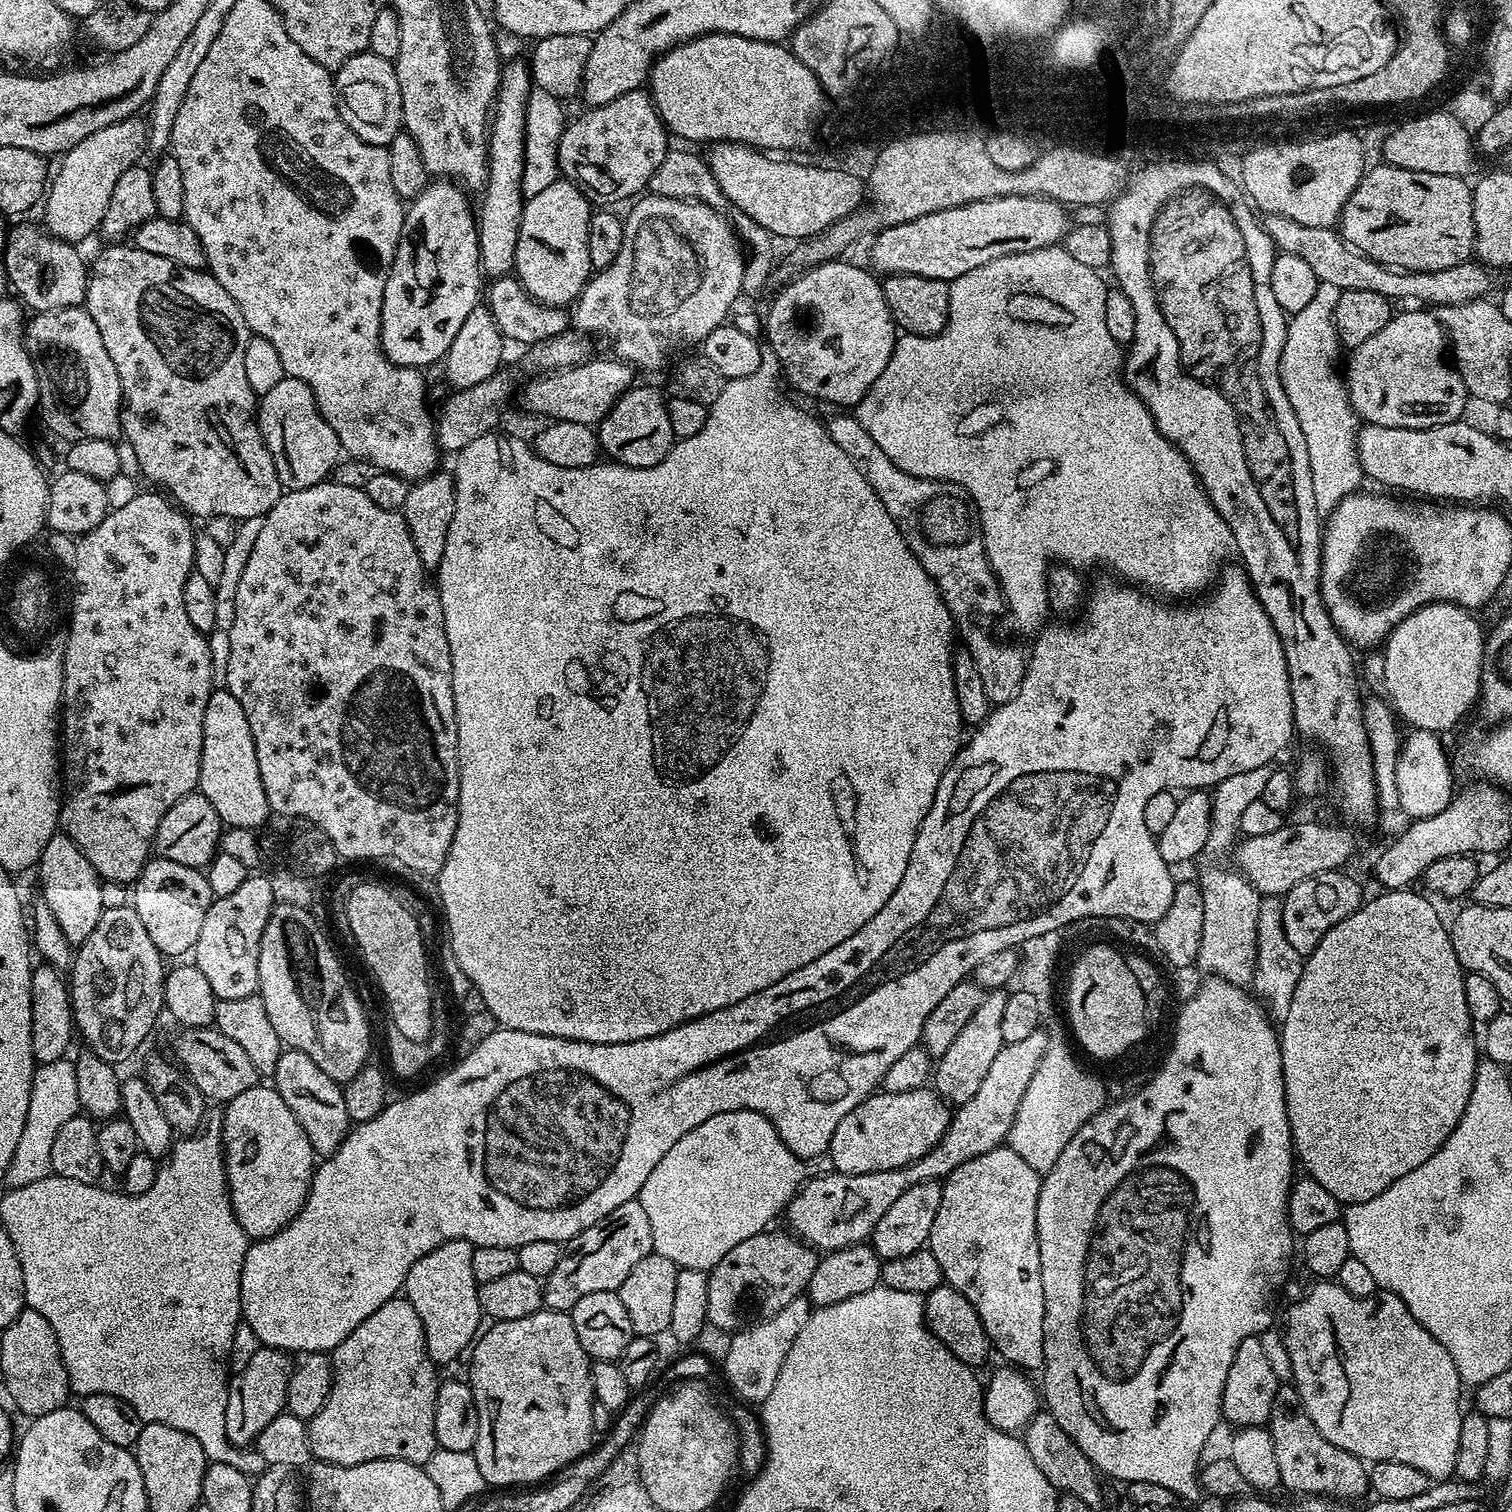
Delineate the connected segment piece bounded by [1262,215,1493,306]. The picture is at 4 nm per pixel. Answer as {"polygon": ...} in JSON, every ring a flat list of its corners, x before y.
{"polygon":[[1265,215,1262,223,1277,253,1285,252,1303,258,1321,284,1341,290,1374,290,1374,294,1382,294,1393,302,1421,300,1424,306,1443,306,1487,297,1492,288,1493,273,1479,262,1465,262,1450,266,1450,270,1437,272,1405,272,1374,262,1347,244,1335,227,1302,226,1302,222,1294,222,1294,218,1270,215]]}

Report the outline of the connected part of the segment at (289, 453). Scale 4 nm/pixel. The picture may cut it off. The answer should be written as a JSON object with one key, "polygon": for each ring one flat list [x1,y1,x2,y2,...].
{"polygon":[[285,376,278,386,266,390,266,394,258,400,256,421,274,458,274,470,278,470,281,489,302,490,306,486,320,484,333,475,332,467,336,459,342,456,338,434,334,434,322,418,320,407,306,382]]}

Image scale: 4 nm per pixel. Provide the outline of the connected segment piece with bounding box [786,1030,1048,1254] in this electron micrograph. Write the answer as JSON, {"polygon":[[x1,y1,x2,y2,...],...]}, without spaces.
{"polygon":[[1037,1030,1022,1042,1004,1043,990,1065,986,1078,982,1078,974,1098,951,1113,946,1134,926,1155,904,1168,894,1170,849,1176,845,1172,832,1170,829,1176,813,1175,788,1203,787,1227,804,1243,824,1254,837,1252,851,1244,865,1243,871,1237,874,1226,878,1226,878,1218,882,1218,882,1214,886,1214,886,1210,890,1210,892,1203,901,1194,906,1194,910,1186,931,1180,943,1181,945,1176,958,1170,962,1162,970,1162,970,1158,978,1158,1007,1141,1014,1114,1018,1106,1025,1103,1024,1094,1047,1052,1048,1036,1044,1030]]}

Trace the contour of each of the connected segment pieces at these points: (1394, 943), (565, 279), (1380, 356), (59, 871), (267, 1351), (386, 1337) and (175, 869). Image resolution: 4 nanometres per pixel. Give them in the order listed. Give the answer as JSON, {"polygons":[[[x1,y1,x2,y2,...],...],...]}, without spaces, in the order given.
{"polygons":[[[1384,890,1373,898,1365,899,1354,914,1342,918,1338,926,1334,926,1318,942,1318,946,1304,960,1302,976,1294,989,1290,1010,1284,1024,1279,1025,1278,1035,1282,1050,1282,1074,1284,1075,1284,1093,1286,1094,1286,1110,1292,1131,1292,1147,1295,1159,1305,1168,1307,1175,1318,1186,1330,1190,1341,1205,1347,1206,1358,1202,1370,1202,1377,1194,1382,1194,1390,1182,1398,1182,1405,1174,1410,1174,1417,1166,1422,1166,1430,1154,1434,1154,1450,1138,1454,1126,1462,1118,1466,1110,1466,1102,1470,1102,1470,1090,1474,1086,1474,1070,1478,1063,1478,1036,1472,1033,1474,1021,1470,1014,1470,1006,1466,1006,1466,975,1463,966,1458,962,1458,954,1454,954,1454,942,1449,925,1444,924,1440,912,1431,904,1427,895,1416,890]],[[558,178,546,190,525,199,518,230,514,275,540,304,571,305,593,275,588,227,594,208,588,205,587,199,589,197,579,184,563,178]],[[1397,311,1378,334,1347,353,1348,400,1364,424,1429,428,1461,419,1469,395,1463,378,1446,359,1444,327,1431,311,1420,311,1424,312]],[[57,834,46,842,46,850,42,850,38,873,40,872,40,888,44,891,42,902,50,906,62,934,66,934,69,942,78,946,90,938,94,926,98,926,98,918,102,918,101,879,99,874,86,862,86,854,78,850,78,846,68,836]],[[260,1346,242,1371,229,1379,224,1421,224,1439,227,1443,255,1445,258,1434,262,1434,262,1430,266,1430,266,1426,270,1426,270,1422,285,1411,286,1386,290,1382,292,1365,289,1353,280,1348]],[[407,1298,387,1300,385,1304,378,1306,378,1310,374,1310,374,1314,370,1314,370,1318,366,1318,366,1322,358,1322,358,1326,354,1326,354,1330,350,1330,350,1334,346,1334,344,1341,337,1348,333,1348,330,1355,332,1357,332,1389,326,1398,326,1406,322,1406,322,1410,318,1410,318,1414,314,1414,314,1418,307,1421,308,1441,313,1457,319,1463,337,1464,338,1466,358,1466,362,1462,371,1460,401,1460,411,1464,426,1465,428,1459,438,1449,434,1434,434,1402,436,1401,438,1368,433,1364,430,1354,426,1350,422,1318,418,1318,414,1306,410,1306]],[[152,858,134,881,135,888,136,893,131,893,130,904,135,908,138,918,142,918,142,926,146,926,150,942,154,942,154,946,165,958,187,957,184,955,187,952,189,955,195,949,198,934,202,934,206,910,210,910,214,899,207,875,199,868,182,866,182,862]]]}

